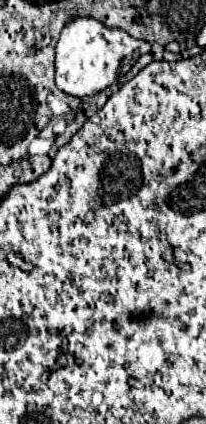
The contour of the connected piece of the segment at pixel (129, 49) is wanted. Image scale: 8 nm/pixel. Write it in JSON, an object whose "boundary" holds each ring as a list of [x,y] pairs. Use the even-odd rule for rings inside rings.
{"boundary":[[[72,17],[56,43],[56,87],[74,97],[90,97],[118,81],[121,65],[124,73],[128,73],[136,59],[150,50],[150,43],[134,39],[122,29],[106,27],[92,17]]]}

